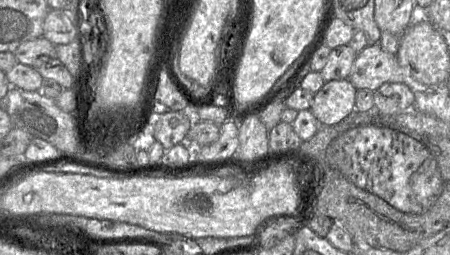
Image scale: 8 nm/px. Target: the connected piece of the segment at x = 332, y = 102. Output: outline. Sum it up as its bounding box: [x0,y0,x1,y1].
[310,79,356,126]

